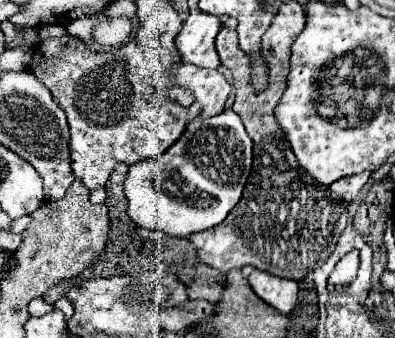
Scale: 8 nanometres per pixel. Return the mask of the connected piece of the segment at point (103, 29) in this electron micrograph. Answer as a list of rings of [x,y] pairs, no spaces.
[[[113,19],[107,23],[99,23],[93,35],[101,45],[121,45],[129,35],[129,31],[131,23],[127,19]]]

